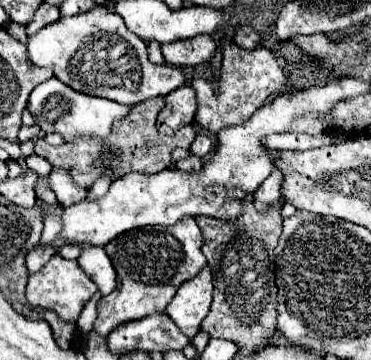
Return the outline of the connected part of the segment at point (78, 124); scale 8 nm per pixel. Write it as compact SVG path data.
M52 77L52 79L40 83L38 87L34 87L34 91L30 93L30 99L28 99L28 111L34 115L34 121L36 121L36 125L40 125L42 131L46 131L46 133L56 131L66 141L74 141L76 137L86 135L86 133L96 135L96 137L106 137L106 133L110 133L112 121L128 115L130 107L118 105L110 99L78 93L78 91L70 89L68 85L64 85L60 79Z

